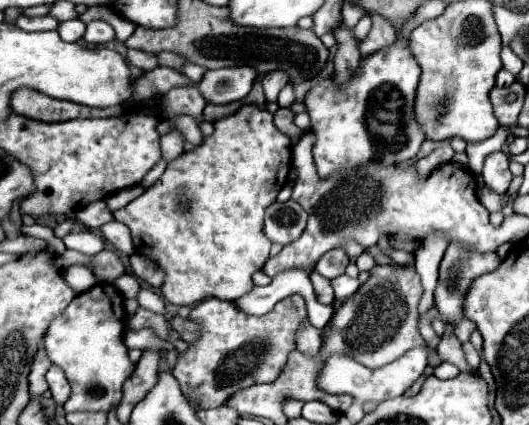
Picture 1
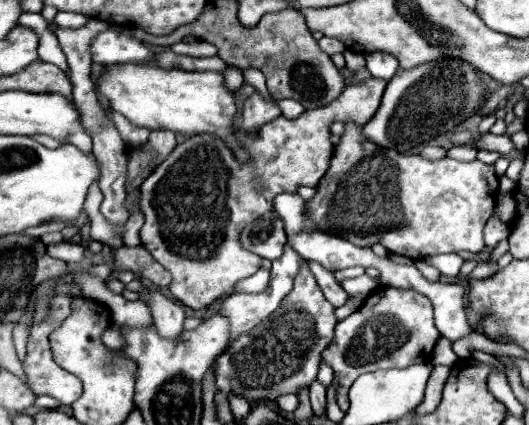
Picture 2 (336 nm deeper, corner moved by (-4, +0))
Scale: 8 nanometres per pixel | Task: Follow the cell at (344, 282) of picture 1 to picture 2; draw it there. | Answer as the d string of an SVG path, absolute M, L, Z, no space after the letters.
M360 276L360 278L352 278L352 280L344 280L342 282L342 288L350 294L350 296L356 296L356 294L360 294L360 296L370 296L376 288L378 288L378 284L376 284L376 280L374 278L370 278L370 276Z

